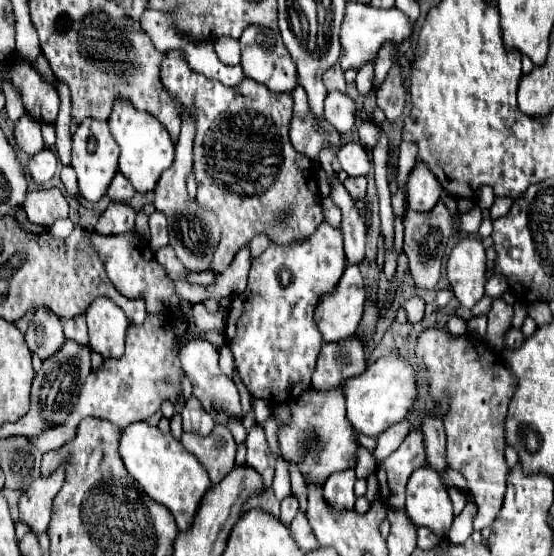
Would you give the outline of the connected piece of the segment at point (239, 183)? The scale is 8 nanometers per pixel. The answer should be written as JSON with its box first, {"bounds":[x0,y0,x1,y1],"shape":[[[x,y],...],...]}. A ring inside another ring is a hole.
{"bounds":[161,51,323,271],"shape":[[[169,51],[165,55],[161,81],[169,95],[181,103],[183,113],[187,111],[187,107],[191,107],[195,115],[197,137],[193,149],[193,167],[197,177],[197,203],[201,209],[213,211],[219,217],[223,229],[221,245],[217,247],[213,259],[215,271],[225,271],[231,265],[237,251],[247,247],[251,239],[259,233],[265,233],[271,243],[287,245],[291,241],[299,243],[299,239],[307,239],[307,235],[311,235],[315,227],[323,223],[323,199],[319,195],[319,189],[315,187],[311,161],[297,153],[289,141],[289,121],[293,113],[293,99],[289,93],[273,93],[249,77],[235,87],[225,87],[219,81],[211,81],[203,75],[193,73],[177,51]],[[279,211],[291,213],[291,219],[285,227],[279,227],[275,223],[275,213]]]}

